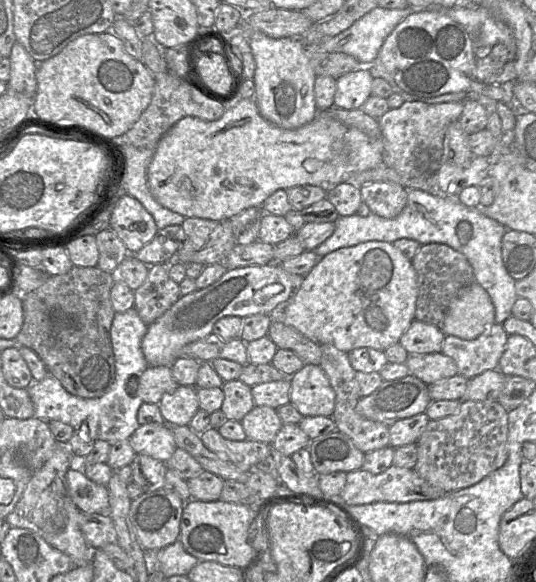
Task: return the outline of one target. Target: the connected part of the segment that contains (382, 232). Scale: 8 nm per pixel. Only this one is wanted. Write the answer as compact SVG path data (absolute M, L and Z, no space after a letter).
M420 189L408 190L408 201L402 212L392 219L371 212L366 217L354 214L338 217L335 231L313 251L319 257L344 247L366 241L394 241L407 238L421 245L440 243L462 253L472 266L475 282L490 295L495 307L495 323L503 324L512 316L512 308L519 298L515 281L508 273L502 259L501 243L507 228L498 221L483 214L480 207L467 207L457 195L437 196Z

